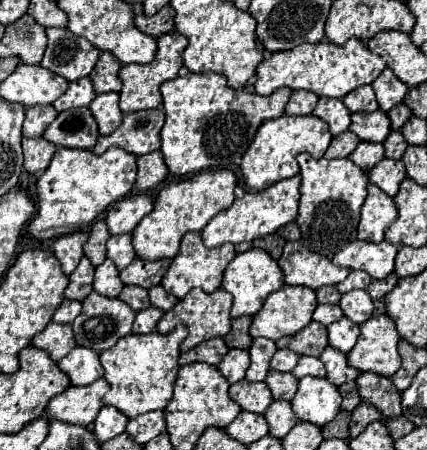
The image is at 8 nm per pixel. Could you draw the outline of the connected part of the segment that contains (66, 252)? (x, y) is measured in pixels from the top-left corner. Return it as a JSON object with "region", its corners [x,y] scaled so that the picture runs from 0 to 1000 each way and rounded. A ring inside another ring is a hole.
{"region":[[[169,516],[169,520],[155,520],[155,524],[141,524],[131,538],[126,538],[126,569],[136,573],[141,591],[145,591],[145,604],[155,613],[164,613],[173,604],[173,596],[183,591],[187,573],[197,569],[192,560],[192,547],[197,538],[206,533],[206,520],[201,516]]]}

